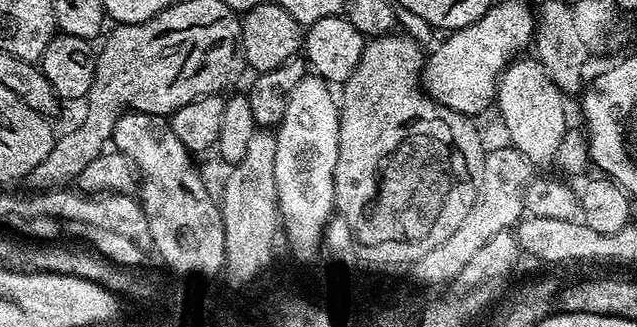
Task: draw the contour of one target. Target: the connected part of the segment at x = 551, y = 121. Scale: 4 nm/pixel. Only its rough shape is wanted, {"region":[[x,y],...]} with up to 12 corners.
{"region":[[534,56],[499,76],[497,110],[532,166],[559,156],[565,94]]}

